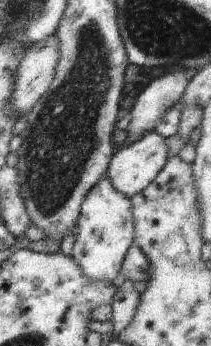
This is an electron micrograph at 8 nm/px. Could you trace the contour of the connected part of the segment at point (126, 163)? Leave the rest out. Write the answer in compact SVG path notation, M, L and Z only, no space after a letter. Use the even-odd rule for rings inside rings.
M153 130L128 147L116 148L107 176L119 192L131 198L158 175L168 159L165 139Z

